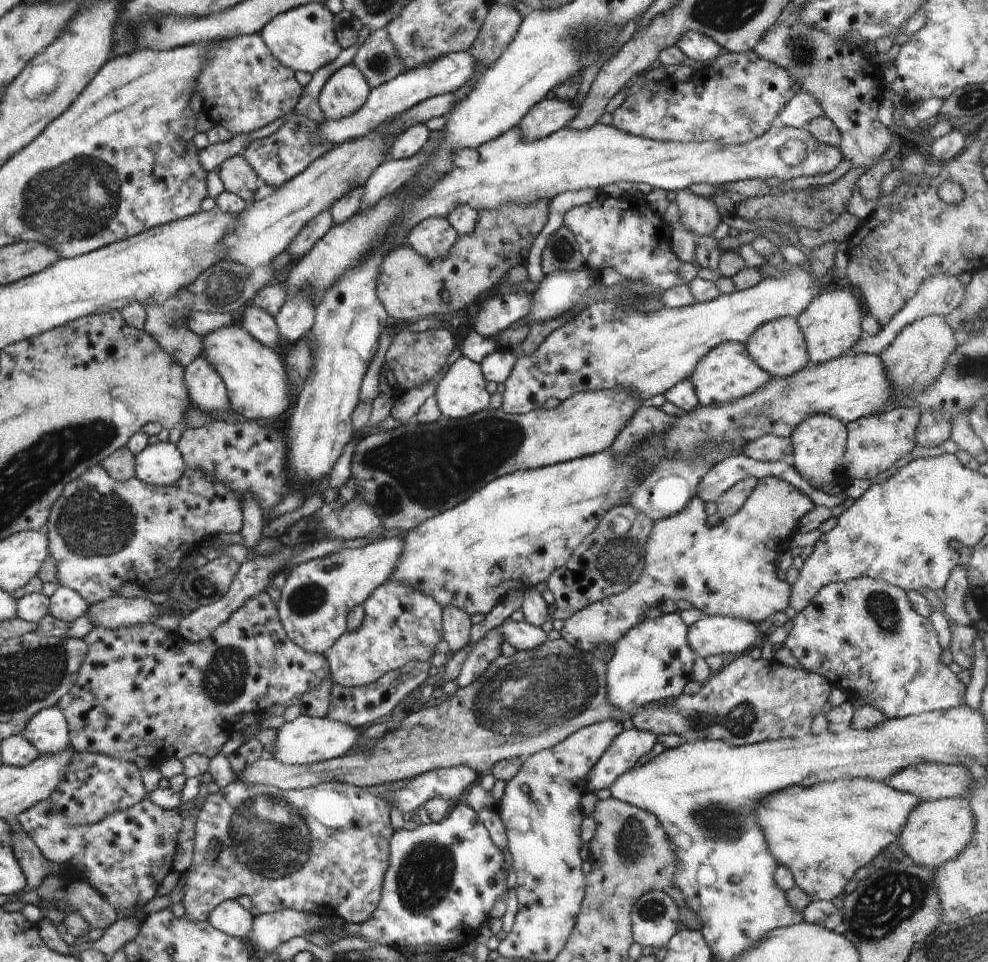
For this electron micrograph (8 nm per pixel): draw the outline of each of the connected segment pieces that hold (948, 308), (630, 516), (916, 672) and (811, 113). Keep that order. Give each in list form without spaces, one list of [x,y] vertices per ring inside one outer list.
[[[936,275],[923,281],[918,287],[916,294],[909,298],[903,307],[879,330],[875,335],[863,335],[858,339],[858,342],[851,348],[848,354],[869,354],[880,355],[883,350],[886,350],[892,341],[902,332],[902,329],[915,320],[924,318],[925,316],[936,315],[943,317],[945,314],[951,313],[955,308],[962,303],[965,298],[965,286],[960,283],[954,275]]]
[[[631,504],[618,505],[603,514],[596,528],[584,537],[584,540],[573,550],[570,558],[561,567],[552,571],[545,580],[547,587],[555,599],[556,610],[550,616],[550,620],[560,618],[566,620],[575,612],[582,610],[592,602],[607,599],[610,595],[625,591],[629,585],[634,584],[643,574],[645,569],[645,556],[647,553],[647,542],[655,522],[643,512],[640,512]]]
[[[858,577],[823,586],[818,591],[818,594],[814,596],[812,602],[802,612],[796,613],[796,617],[793,619],[792,629],[788,632],[788,636],[782,643],[782,646],[792,652],[794,658],[798,660],[804,670],[823,676],[833,687],[838,687],[848,694],[850,700],[856,703],[870,704],[873,707],[879,708],[880,712],[883,712],[888,719],[901,719],[910,715],[919,715],[927,712],[947,711],[964,703],[966,687],[949,668],[946,668],[945,664],[939,661],[939,654],[942,649],[939,646],[938,635],[936,629],[932,626],[931,620],[920,616],[911,607],[906,591],[903,591],[900,587],[888,584],[888,582],[882,579]]]
[[[797,89],[797,93],[780,110],[776,123],[802,129],[813,118],[822,115],[822,107],[814,95]]]

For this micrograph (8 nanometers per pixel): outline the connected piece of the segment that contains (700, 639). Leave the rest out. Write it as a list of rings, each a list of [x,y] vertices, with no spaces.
[[[703,614],[688,627],[688,644],[703,659],[712,654],[746,653],[765,638],[756,625],[734,617]]]

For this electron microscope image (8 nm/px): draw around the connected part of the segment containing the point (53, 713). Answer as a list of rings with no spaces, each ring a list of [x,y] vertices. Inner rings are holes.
[[[57,705],[40,711],[21,735],[39,750],[40,755],[56,754],[70,746],[71,742],[67,717]]]

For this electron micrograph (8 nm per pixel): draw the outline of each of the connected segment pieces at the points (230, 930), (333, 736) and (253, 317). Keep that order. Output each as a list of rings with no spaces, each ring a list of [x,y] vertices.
[[[236,899],[220,903],[208,916],[208,922],[229,935],[248,939],[253,936],[254,917]]]
[[[300,715],[295,720],[285,722],[276,732],[272,756],[285,765],[307,765],[327,761],[342,755],[354,746],[361,731],[350,725],[332,720],[331,717],[309,717]]]
[[[252,304],[246,305],[243,313],[243,326],[260,344],[278,351],[279,336],[278,327],[273,317],[263,308]]]

